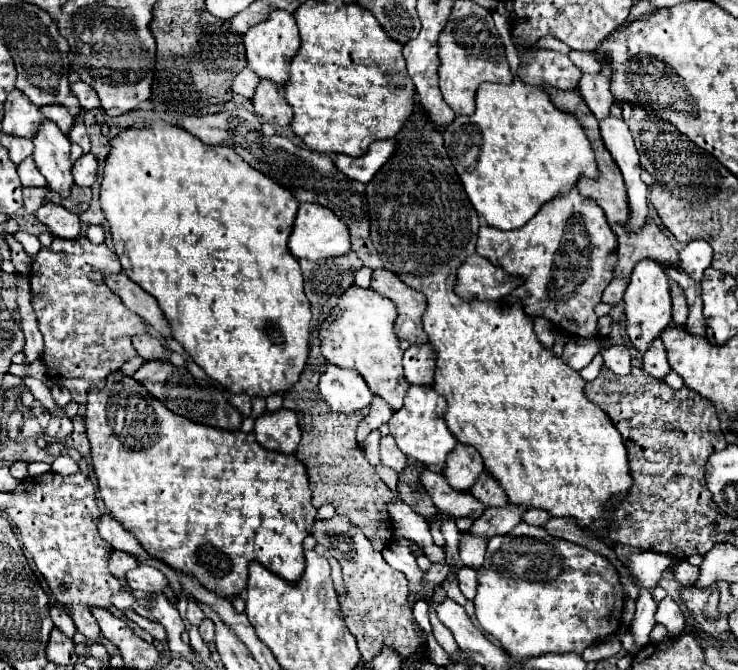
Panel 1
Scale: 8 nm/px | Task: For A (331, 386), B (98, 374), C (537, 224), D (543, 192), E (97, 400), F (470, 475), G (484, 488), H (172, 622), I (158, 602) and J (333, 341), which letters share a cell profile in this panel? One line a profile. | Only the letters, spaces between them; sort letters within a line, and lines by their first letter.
A
B
C
D
E
F
G
H I
J

